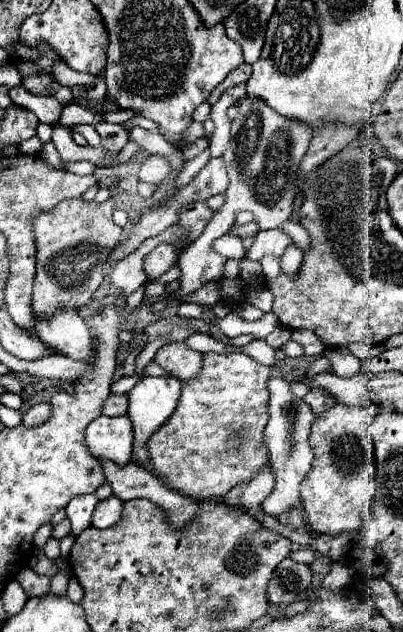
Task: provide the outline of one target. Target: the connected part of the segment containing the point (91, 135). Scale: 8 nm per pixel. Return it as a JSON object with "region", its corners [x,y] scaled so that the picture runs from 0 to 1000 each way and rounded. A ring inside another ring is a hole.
{"region":[[[191,196],[176,199],[174,203],[206,214],[221,231],[226,233],[248,231],[251,218],[243,209],[236,206],[233,199],[216,196]]]}

